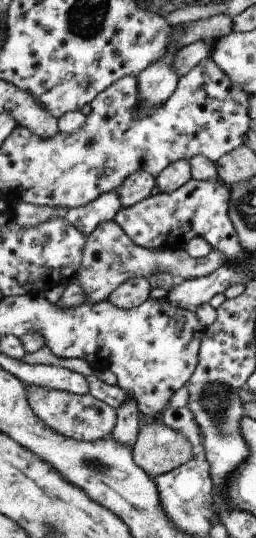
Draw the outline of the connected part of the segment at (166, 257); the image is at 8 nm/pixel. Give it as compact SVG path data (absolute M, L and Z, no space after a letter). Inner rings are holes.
M115 220L104 222L87 236L87 247L83 251L83 264L80 266L77 283L88 294L86 303L98 304L110 299L112 292L132 278L150 278L152 274L167 272L175 280L189 280L212 275L218 268L227 264L224 252L214 250L203 259L193 258L184 249L148 249L136 245L122 226Z

